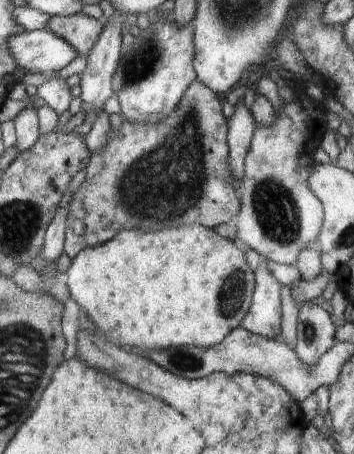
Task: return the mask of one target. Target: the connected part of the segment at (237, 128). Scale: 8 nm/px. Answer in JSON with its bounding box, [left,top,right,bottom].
[227,102,257,181]

